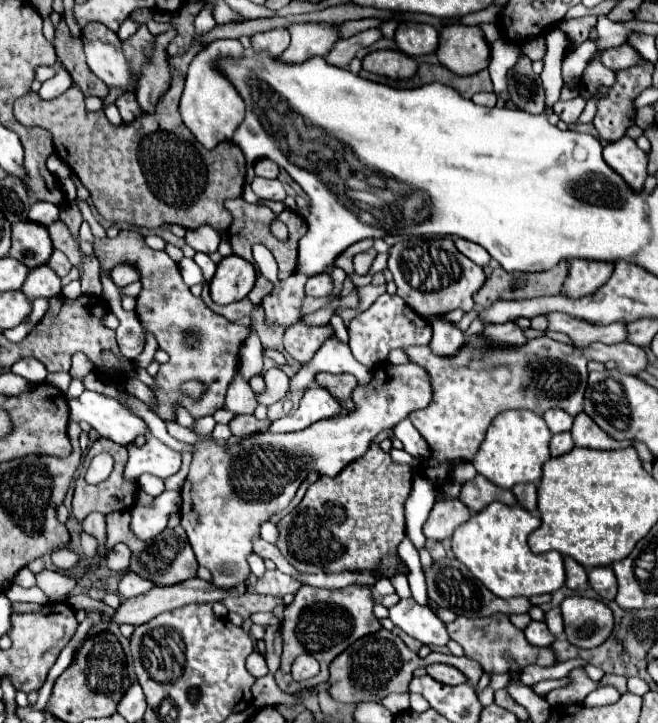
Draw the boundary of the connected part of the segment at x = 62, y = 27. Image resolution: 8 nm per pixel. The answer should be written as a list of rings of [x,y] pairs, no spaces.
[[[60,21],[56,27],[56,35],[54,35],[54,49],[56,49],[56,57],[58,61],[66,67],[66,71],[70,73],[74,85],[80,87],[80,91],[88,97],[100,97],[104,99],[108,95],[108,87],[106,83],[102,83],[102,79],[98,79],[86,65],[86,57],[84,57],[84,47],[82,47],[82,39],[74,37],[66,25],[66,21]]]

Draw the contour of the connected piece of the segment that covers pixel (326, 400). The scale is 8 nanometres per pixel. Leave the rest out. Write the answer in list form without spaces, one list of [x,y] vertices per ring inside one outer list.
[[[308,389],[294,415],[278,419],[268,431],[300,431],[308,425],[342,413],[340,403],[326,389]]]

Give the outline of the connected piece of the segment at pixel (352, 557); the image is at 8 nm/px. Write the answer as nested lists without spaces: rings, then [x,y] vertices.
[[[372,443],[368,453],[350,463],[338,477],[320,477],[310,485],[302,503],[278,521],[278,543],[276,547],[302,573],[336,573],[356,569],[376,569],[384,555],[394,555],[398,543],[406,535],[404,527],[404,503],[412,489],[410,465],[394,463],[378,443]]]

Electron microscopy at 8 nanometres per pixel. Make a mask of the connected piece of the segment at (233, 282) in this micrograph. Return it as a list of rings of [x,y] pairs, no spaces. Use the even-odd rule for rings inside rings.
[[[238,255],[224,257],[218,263],[216,275],[210,281],[210,295],[214,303],[228,305],[244,299],[256,281],[256,269],[252,263]]]

